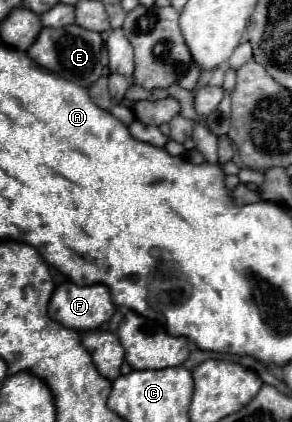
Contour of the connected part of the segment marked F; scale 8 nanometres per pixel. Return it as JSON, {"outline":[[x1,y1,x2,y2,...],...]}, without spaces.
{"outline":[[64,282,54,290,48,312,52,320,66,328,90,332,112,318,114,302,104,284,76,286,74,282]]}

